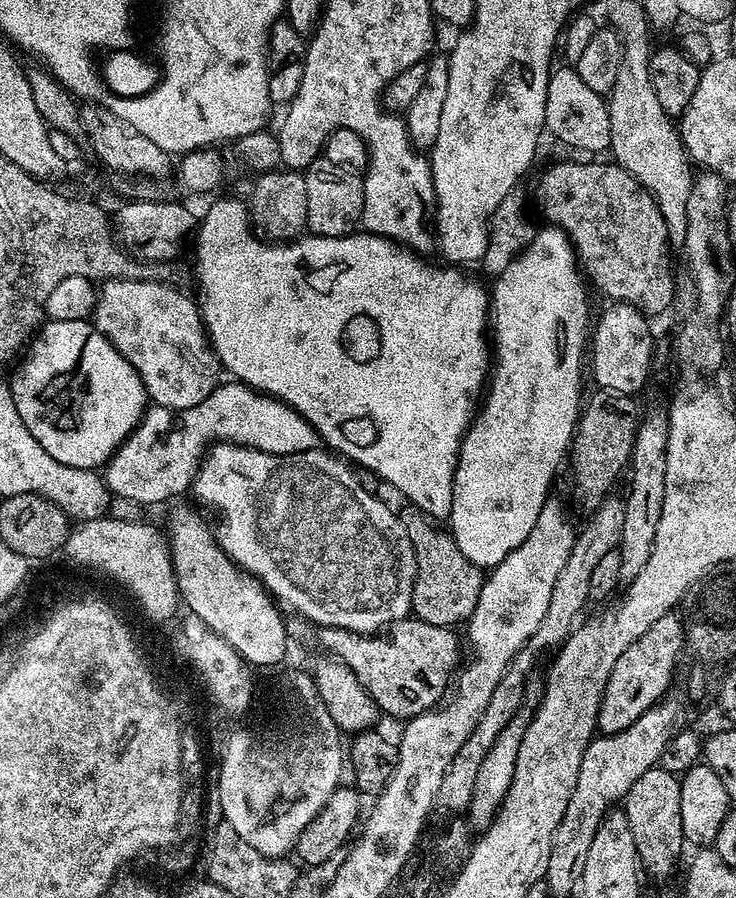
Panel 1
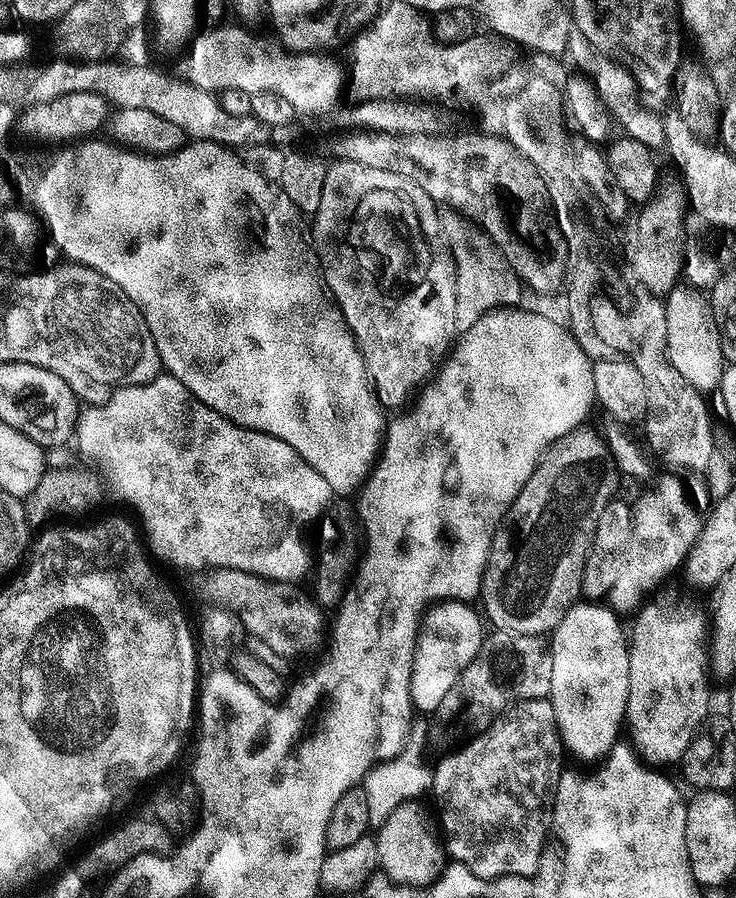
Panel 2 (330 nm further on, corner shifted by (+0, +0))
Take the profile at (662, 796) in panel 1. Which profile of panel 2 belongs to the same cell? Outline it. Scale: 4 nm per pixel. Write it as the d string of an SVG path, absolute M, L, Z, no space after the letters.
M668 588L665 592L657 591L651 597L652 601L641 603L638 611L631 617L632 628L630 624L630 635L628 636L628 653L630 654L630 694L626 698L626 714L624 719L627 727L632 727L631 743L641 757L647 763L653 766L664 766L660 764L675 765L684 757L684 751L690 746L690 742L695 738L696 733L704 727L704 721L710 715L708 707L712 704L712 684L708 681L708 672L710 676L710 616L696 600L691 600L688 596L683 596L676 588Z

